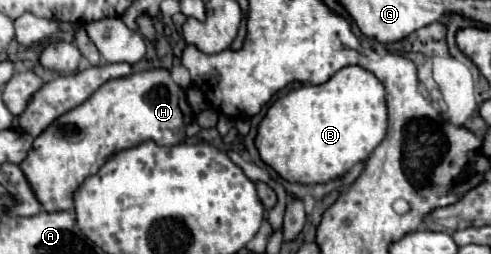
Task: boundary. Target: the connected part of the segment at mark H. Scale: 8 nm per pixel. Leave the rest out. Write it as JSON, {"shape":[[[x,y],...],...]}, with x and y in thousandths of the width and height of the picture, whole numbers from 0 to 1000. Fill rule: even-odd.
{"shape":[[[301,272],[301,280],[269,287],[261,303],[224,311],[204,350],[196,350],[171,406],[134,437],[110,484],[102,484],[69,547],[69,571],[57,594],[57,618],[41,642],[41,665],[57,689],[57,713],[65,720],[73,768],[81,768],[81,799],[90,831],[147,823],[147,768],[155,736],[179,689],[191,689],[220,634],[220,618],[228,618],[236,594],[277,579],[293,555],[314,555],[318,571],[334,571],[334,579],[363,571],[379,539],[379,492],[387,469],[391,469],[391,429],[379,398],[379,358],[350,319],[342,272]]]}

